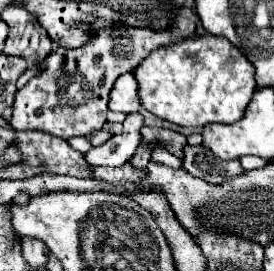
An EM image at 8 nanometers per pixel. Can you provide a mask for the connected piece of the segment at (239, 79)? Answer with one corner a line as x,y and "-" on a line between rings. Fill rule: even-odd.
212,34
156,48
144,58
134,76
138,80
140,104
156,118
180,126
238,122
256,92
254,66
248,58
244,58
228,40

